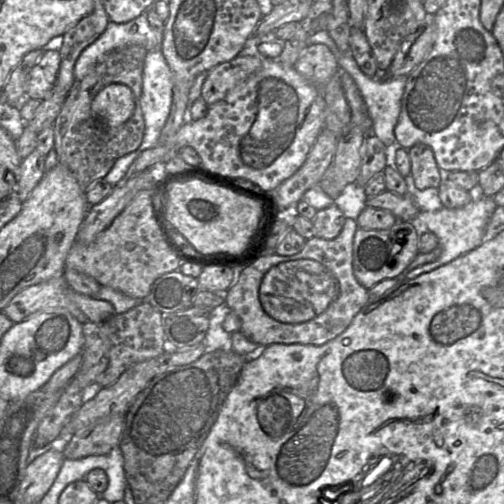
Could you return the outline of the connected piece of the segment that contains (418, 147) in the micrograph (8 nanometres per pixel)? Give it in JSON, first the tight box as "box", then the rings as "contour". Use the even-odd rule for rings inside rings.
{"box":[408,143,444,188],"contour":[[[418,143],[408,149],[408,154],[411,163],[411,188],[438,188],[443,180],[444,171],[437,165],[433,150],[426,144]]]}

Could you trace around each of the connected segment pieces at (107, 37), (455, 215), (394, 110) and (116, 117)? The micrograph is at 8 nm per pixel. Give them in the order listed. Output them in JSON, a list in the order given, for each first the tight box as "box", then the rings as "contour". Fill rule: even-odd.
[{"box":[74,13,161,81],"contour":[[[146,13],[125,22],[109,21],[103,33],[79,55],[74,66],[75,81],[87,72],[106,54],[131,45],[143,46],[148,52],[159,48],[161,38],[150,26]]]},{"box":[405,194,497,280],"contour":[[[474,194],[474,199],[464,207],[448,209],[442,207],[438,211],[421,211],[413,221],[416,221],[421,231],[434,233],[442,249],[438,259],[416,267],[405,275],[405,280],[412,280],[418,276],[433,271],[443,265],[448,264],[454,259],[468,253],[483,243],[483,235],[486,232],[490,219],[497,208],[493,197]]]},{"box":[308,30,407,147],"contour":[[[327,30],[309,33],[308,45],[311,44],[324,44],[330,48],[332,53],[336,56],[341,70],[347,72],[353,78],[361,93],[367,107],[369,117],[372,121],[372,134],[377,136],[386,147],[393,145],[396,141],[395,126],[398,122],[401,111],[401,101],[407,76],[388,78],[383,81],[378,81],[366,76],[357,65],[352,56],[352,52],[340,52]]]},{"box":[91,83,135,129],"contour":[[[112,83],[102,88],[91,102],[91,110],[107,129],[125,123],[135,107],[131,89],[125,84]]]}]

